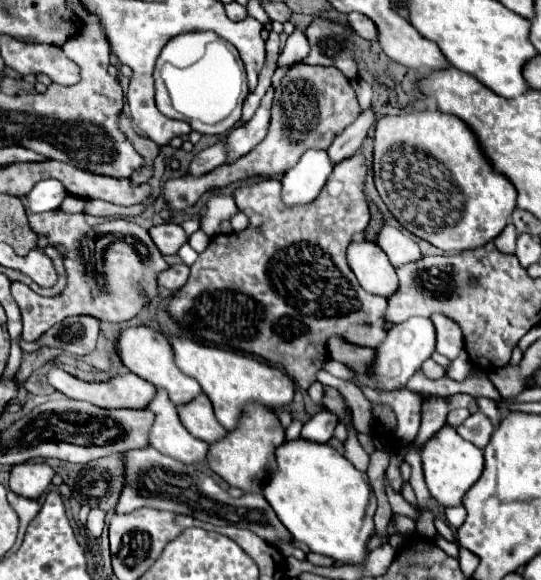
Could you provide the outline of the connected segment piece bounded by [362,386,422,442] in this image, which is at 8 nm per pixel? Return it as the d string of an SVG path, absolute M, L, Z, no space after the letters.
M364 388L364 396L370 402L376 404L388 404L398 418L398 440L410 442L416 438L418 428L420 428L420 406L422 406L422 396L410 390L400 390L400 392L386 392L378 388Z

